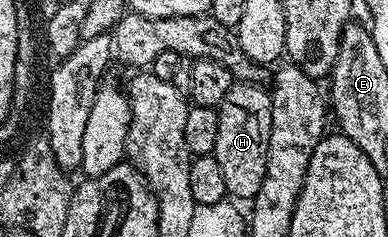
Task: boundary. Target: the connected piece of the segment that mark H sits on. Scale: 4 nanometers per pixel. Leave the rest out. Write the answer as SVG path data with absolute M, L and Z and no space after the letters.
M234 82L230 90L226 90L226 98L222 98L218 111L218 142L214 155L222 169L228 196L236 202L250 202L258 190L262 190L262 178L266 178L272 97L267 87L251 82Z

